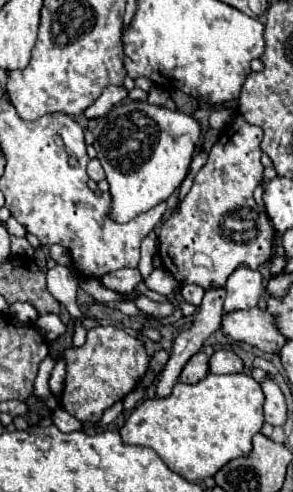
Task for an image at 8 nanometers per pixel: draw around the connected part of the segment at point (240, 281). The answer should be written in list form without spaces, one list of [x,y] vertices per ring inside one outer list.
[[[240,264],[226,282],[224,310],[248,310],[258,304],[262,296],[262,274],[258,270]]]

